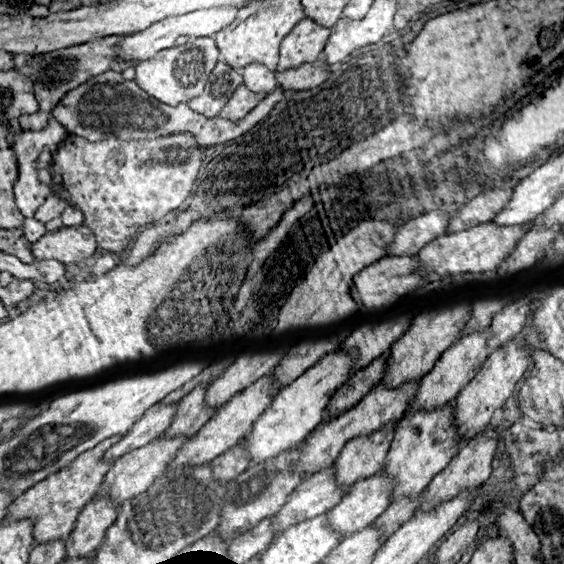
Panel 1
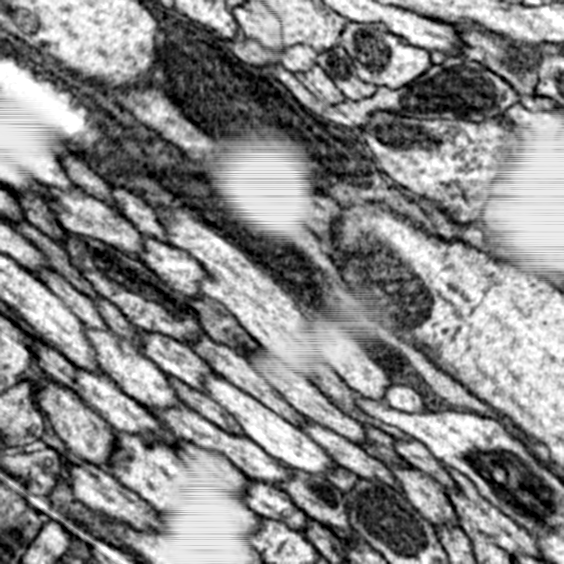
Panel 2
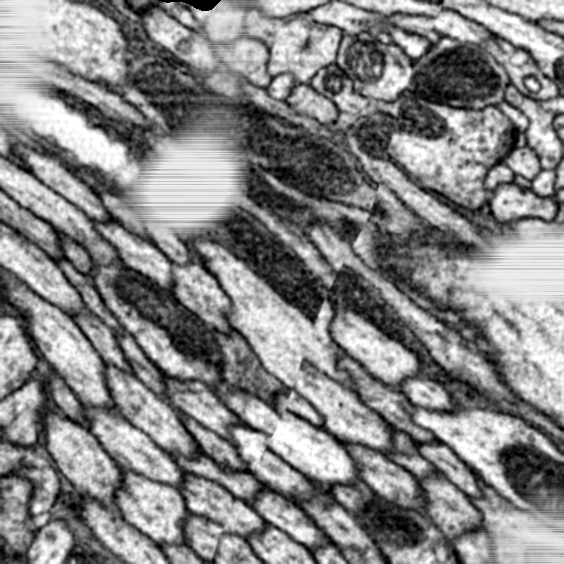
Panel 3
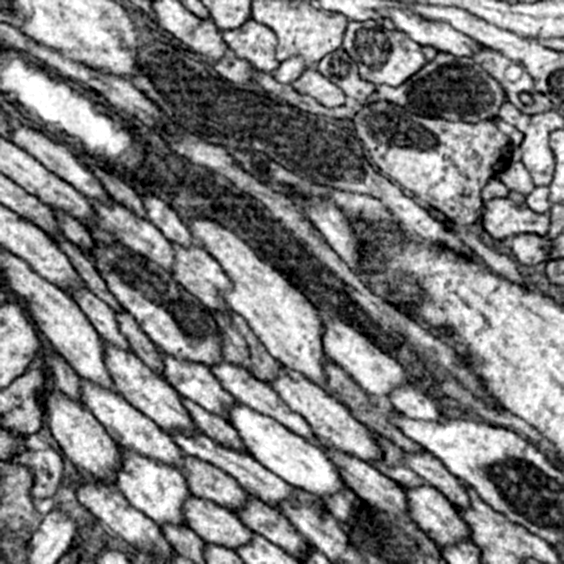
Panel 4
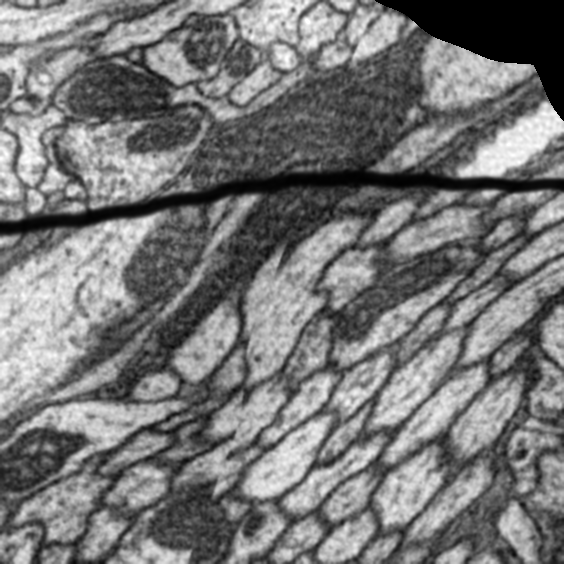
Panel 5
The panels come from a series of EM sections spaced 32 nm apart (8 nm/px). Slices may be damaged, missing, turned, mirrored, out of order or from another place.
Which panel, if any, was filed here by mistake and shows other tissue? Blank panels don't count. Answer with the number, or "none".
none

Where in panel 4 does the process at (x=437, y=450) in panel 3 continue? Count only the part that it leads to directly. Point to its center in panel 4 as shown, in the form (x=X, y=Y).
(x=433, y=471)

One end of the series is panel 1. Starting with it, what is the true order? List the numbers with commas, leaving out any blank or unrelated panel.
1, 2, 5, 4, 3

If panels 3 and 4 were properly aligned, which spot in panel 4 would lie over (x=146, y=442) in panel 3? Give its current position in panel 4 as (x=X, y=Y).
(x=152, y=427)

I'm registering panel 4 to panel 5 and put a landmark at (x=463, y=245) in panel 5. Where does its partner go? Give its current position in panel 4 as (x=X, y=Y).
(x=101, y=239)

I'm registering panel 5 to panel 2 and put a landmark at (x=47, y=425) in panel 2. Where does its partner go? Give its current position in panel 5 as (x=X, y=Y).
(x=524, y=403)

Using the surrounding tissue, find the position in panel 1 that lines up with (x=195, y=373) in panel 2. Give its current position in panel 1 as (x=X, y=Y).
(x=353, y=356)

